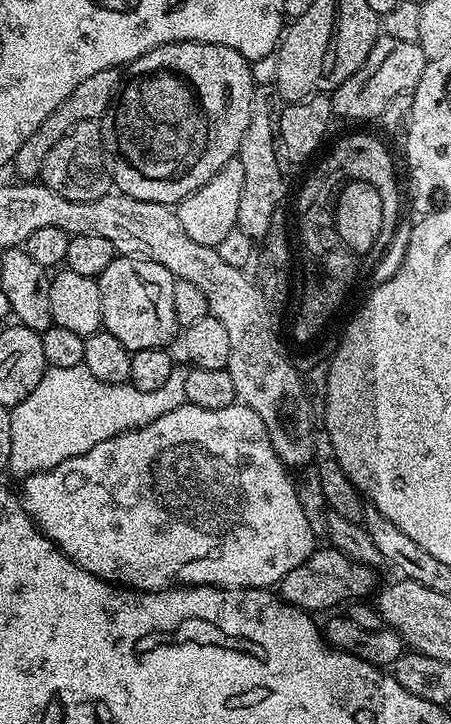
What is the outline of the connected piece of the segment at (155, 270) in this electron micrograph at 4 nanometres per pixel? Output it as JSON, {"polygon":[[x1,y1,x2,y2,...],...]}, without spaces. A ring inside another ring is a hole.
{"polygon":[[117,255,106,270,98,278,102,290,102,318,103,331,114,334,122,346,126,346,131,353,147,348,168,348,171,340,178,336,178,325,174,318,174,278,170,270,158,266,158,262,135,260,132,256]]}

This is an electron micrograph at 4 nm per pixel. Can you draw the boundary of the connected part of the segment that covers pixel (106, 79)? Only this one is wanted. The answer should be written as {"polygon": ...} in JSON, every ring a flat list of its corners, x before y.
{"polygon":[[120,68,98,70,98,74,93,74,91,78,86,78,86,82,81,82,78,90,74,90,74,94,70,94,70,98,66,98,66,102,62,102,62,106,58,106,58,110,54,110,54,114,50,114,50,118,46,118,46,122,42,122,42,126,38,126,38,130,34,130,30,138,26,138,26,142,22,142,11,163,11,167,16,168,17,174,20,175,17,177,24,182,35,181,42,170,42,162,46,162,46,154,54,150,54,142,58,142,58,138,62,138,75,124,83,120,103,121,116,99,121,83]]}

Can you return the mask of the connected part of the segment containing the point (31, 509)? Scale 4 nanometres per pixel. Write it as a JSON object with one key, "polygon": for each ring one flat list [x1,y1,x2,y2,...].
{"polygon":[[185,402,182,406,178,406,178,410,170,410,170,414,162,414,162,418,154,418,154,422,150,422,141,428,135,428,129,432,118,434,114,438,106,438,106,442,98,442,98,446,94,446,90,450,86,450,86,454,78,454,78,458,70,458,66,462,62,462,58,466,54,466,45,472,34,472,31,476,23,477,24,492,22,491,22,503,24,509,29,516,36,521,37,528,43,532,46,538,50,538,52,543,60,549,61,552,67,554,78,566,82,566,82,570,86,570,90,574,94,574,98,578,109,582,115,582,117,585,125,588,131,588,138,592,163,592,169,586,207,586,210,588,267,588,279,585,282,578,286,578,286,574,290,574,290,570,294,570,294,566,302,566,302,562,306,562,306,558,310,558,312,553,318,547,318,537,314,534,314,530,310,530,310,522,306,518,306,510,302,506,302,502,296,493,297,485,292,484,289,469,278,458,278,454,274,450,274,446,270,442,270,434,266,434,266,426,262,422,262,418,258,418,258,414,254,414,254,410,250,410,244,404,239,402,226,406,222,410,202,410,202,406,194,406]]}

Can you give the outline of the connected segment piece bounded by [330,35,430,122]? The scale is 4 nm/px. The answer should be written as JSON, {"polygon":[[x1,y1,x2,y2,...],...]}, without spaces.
{"polygon":[[381,35,374,42,366,62,342,86,331,93,332,111,344,120,379,121,380,115,397,94,411,92,418,78,422,78,422,70,428,65,429,56,424,53,418,42,401,42,399,38]]}

